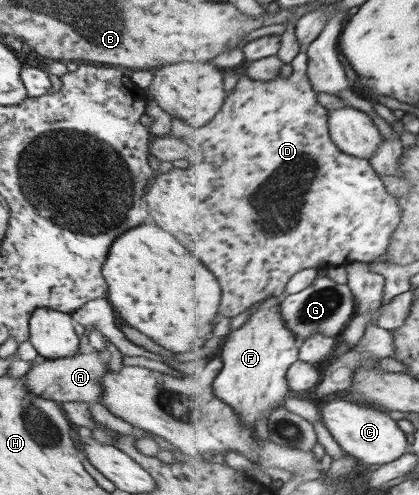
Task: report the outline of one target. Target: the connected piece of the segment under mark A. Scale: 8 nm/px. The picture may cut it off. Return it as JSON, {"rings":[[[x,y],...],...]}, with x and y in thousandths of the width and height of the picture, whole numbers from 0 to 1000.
{"rings":[[[217,703],[193,707],[174,719],[112,729],[91,729],[55,758],[62,790],[112,808],[146,812],[239,812],[243,808],[243,760],[253,754],[251,723],[241,711]]]}

